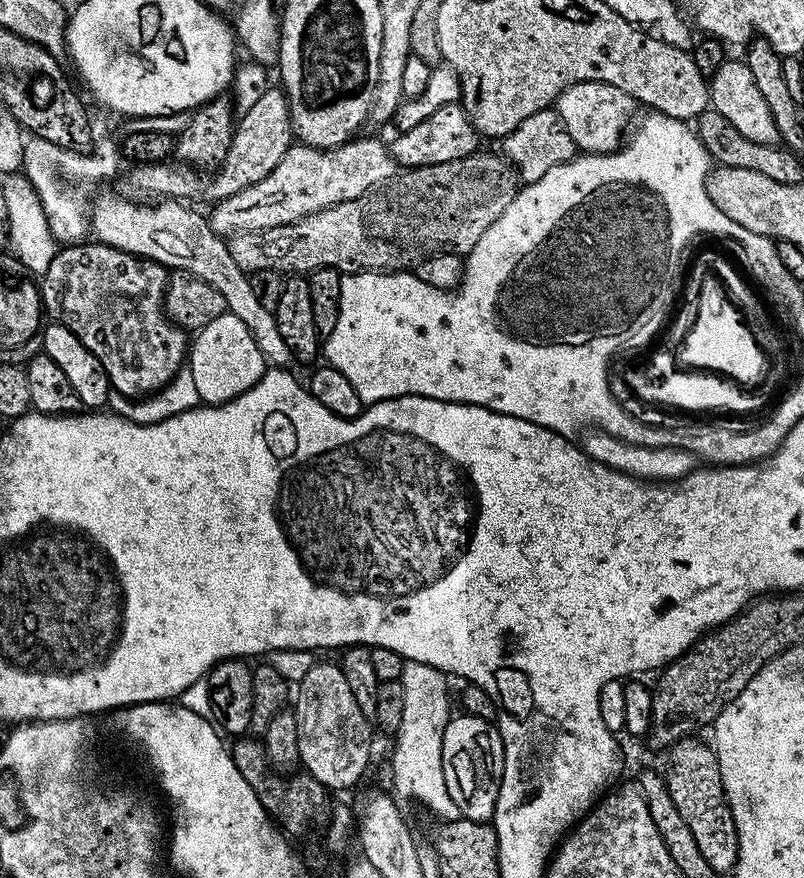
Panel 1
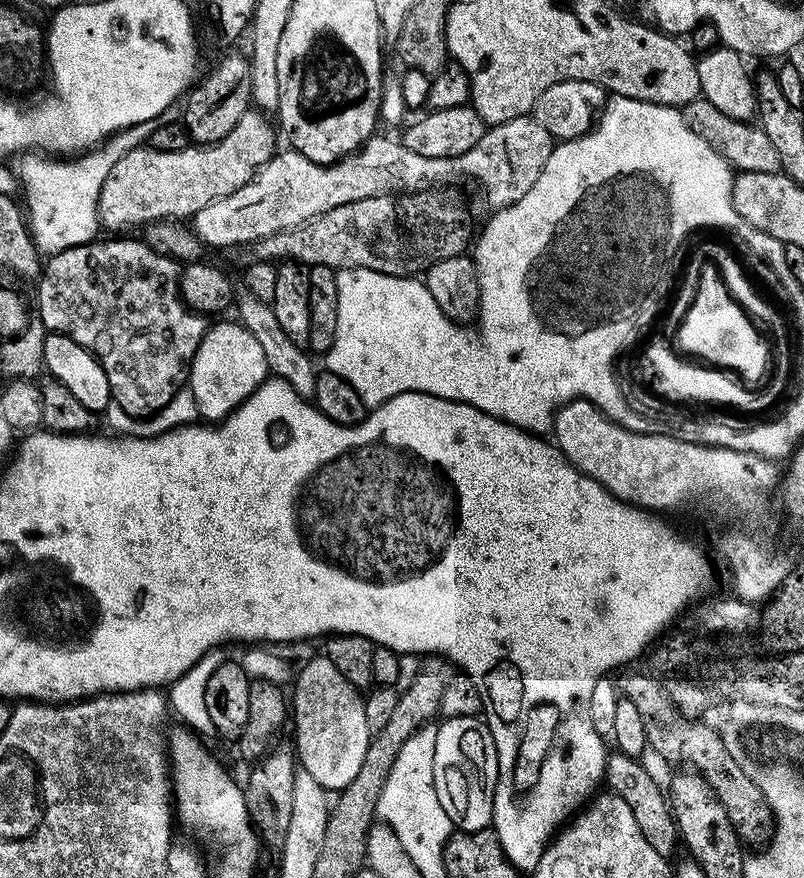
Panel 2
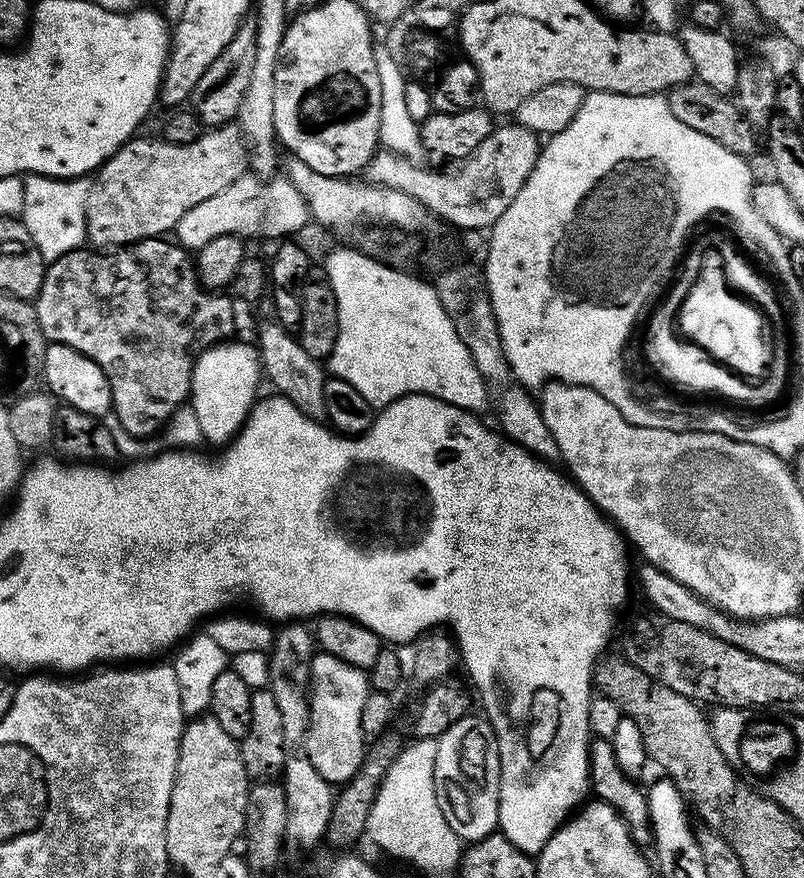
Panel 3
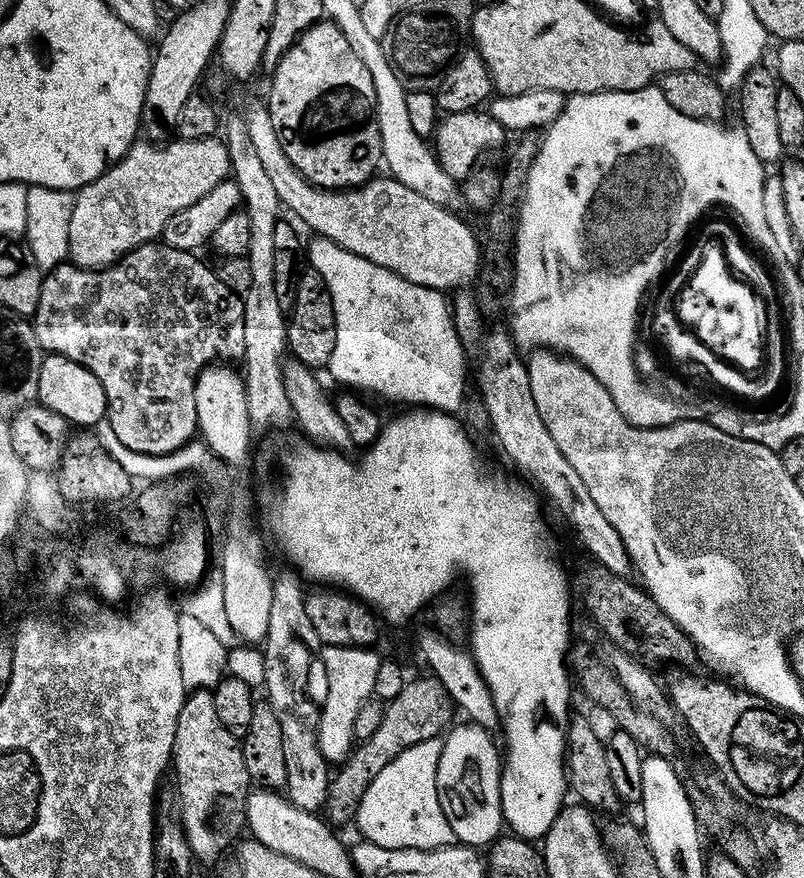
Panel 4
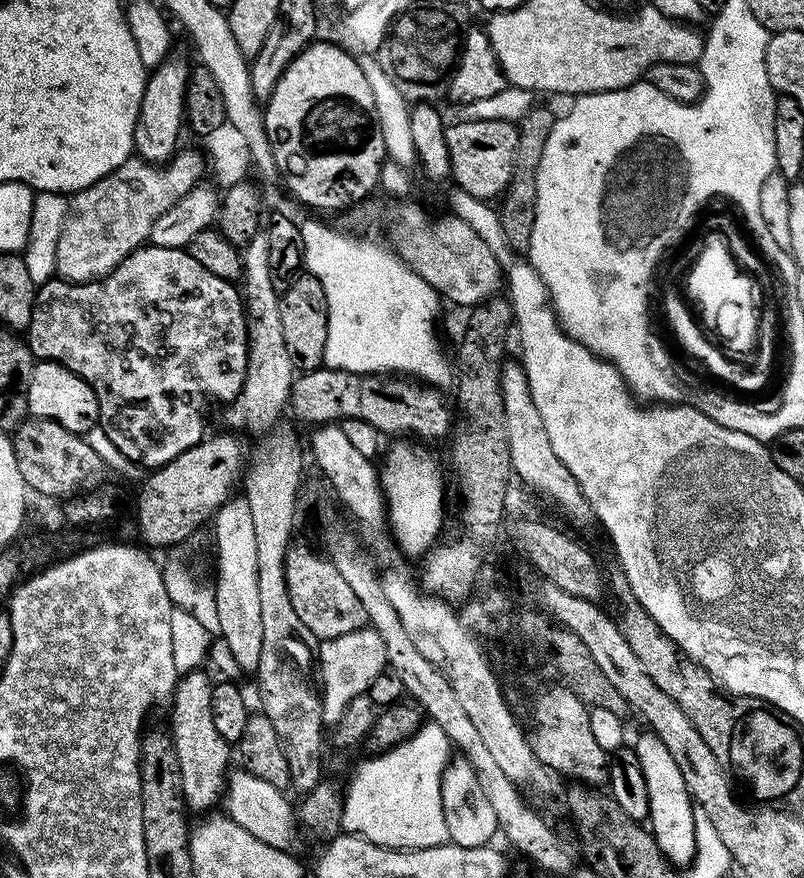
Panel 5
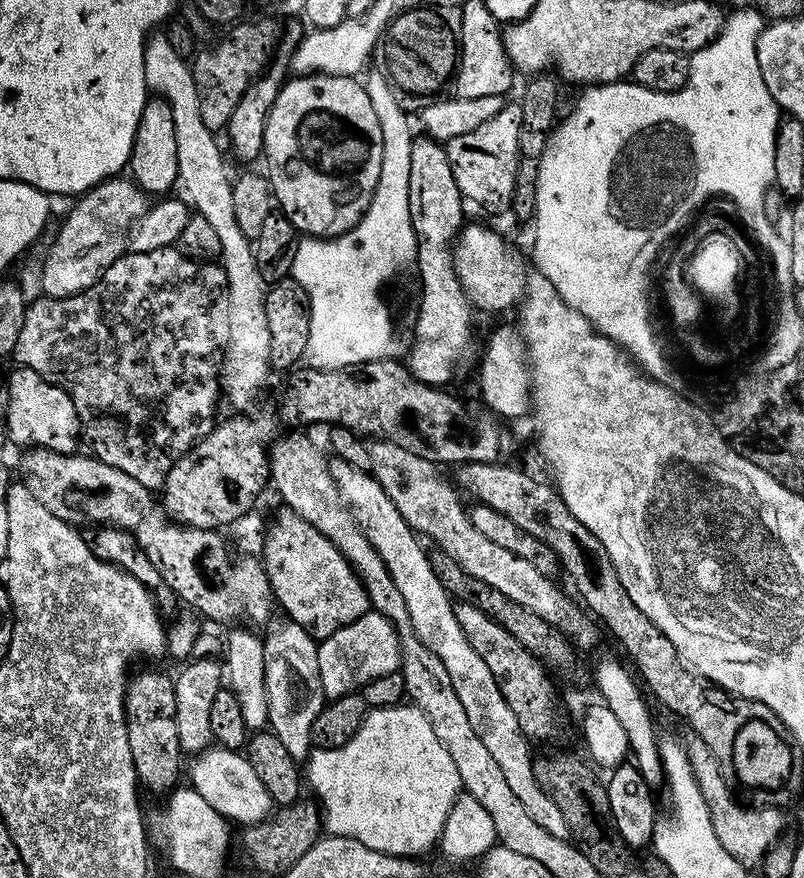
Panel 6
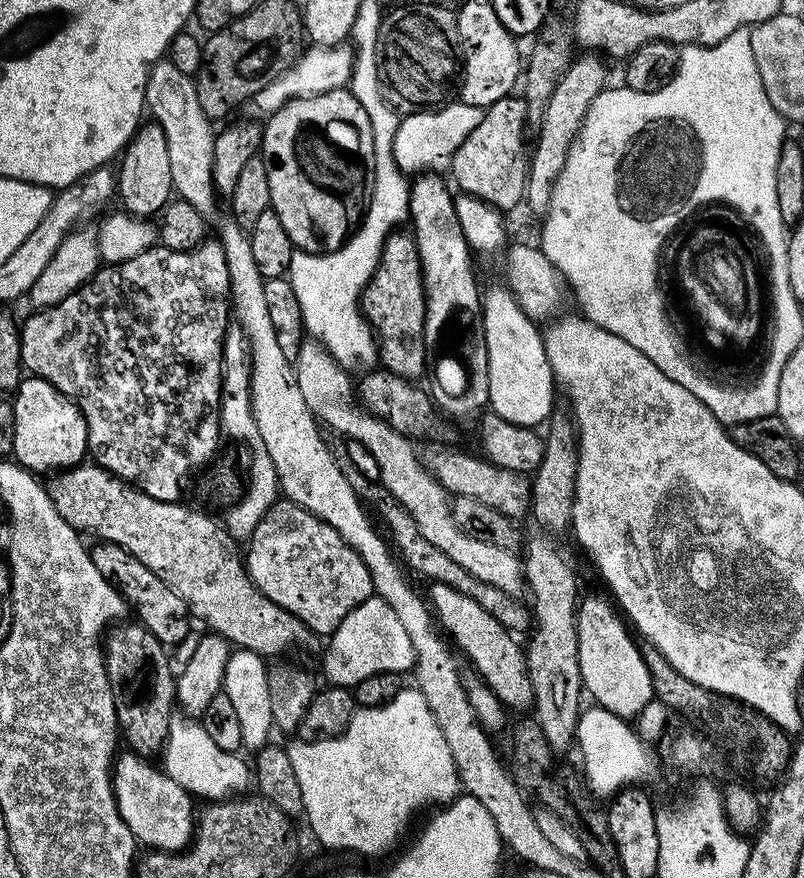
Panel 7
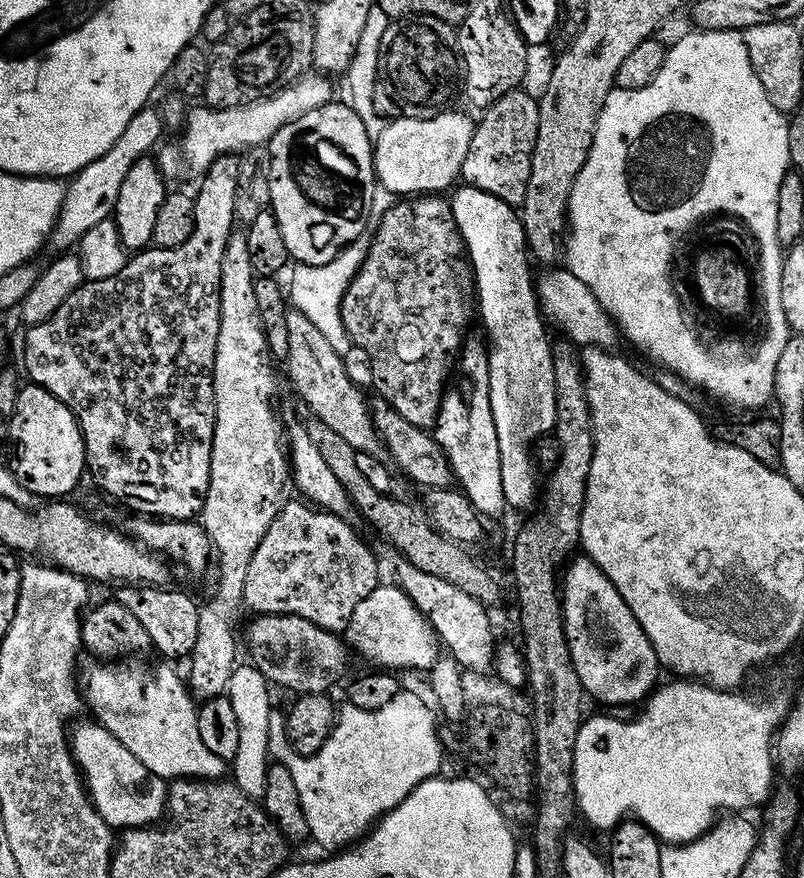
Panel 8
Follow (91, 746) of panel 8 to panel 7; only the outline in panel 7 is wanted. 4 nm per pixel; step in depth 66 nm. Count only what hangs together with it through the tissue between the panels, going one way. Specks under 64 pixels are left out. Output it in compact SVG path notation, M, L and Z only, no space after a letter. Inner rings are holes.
M124 750L117 755L114 761L112 774L112 789L116 795L118 814L130 826L130 830L136 835L141 845L149 844L147 847L161 852L179 852L187 849L194 839L194 812L192 816L193 797L174 778L170 778L159 767L154 768L145 757L136 755L131 750Z

